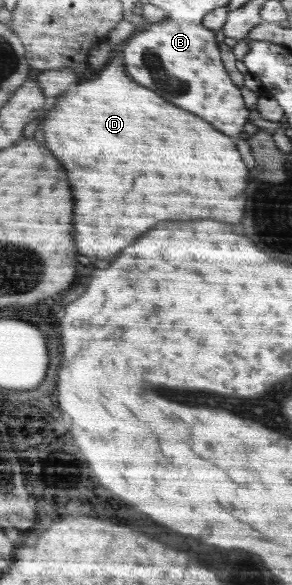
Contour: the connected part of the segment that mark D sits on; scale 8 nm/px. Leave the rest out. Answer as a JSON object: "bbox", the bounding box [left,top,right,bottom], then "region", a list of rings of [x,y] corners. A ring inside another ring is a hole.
{"bbox":[45,40,249,259],"region":[[[123,40],[113,49],[114,57],[108,62],[109,65],[100,69],[99,77],[93,81],[81,83],[75,93],[67,93],[55,109],[49,113],[45,125],[47,131],[47,145],[49,149],[63,161],[71,175],[71,187],[75,189],[75,243],[79,245],[81,255],[97,257],[97,259],[113,259],[117,257],[125,247],[129,247],[133,241],[137,241],[135,235],[143,235],[157,227],[157,221],[189,221],[189,219],[215,219],[215,221],[227,221],[227,223],[239,223],[243,219],[243,207],[245,207],[245,195],[243,191],[247,189],[247,177],[249,169],[243,163],[235,143],[231,141],[231,136],[223,133],[205,121],[202,117],[197,117],[194,112],[188,112],[179,106],[167,103],[166,99],[161,99],[153,91],[145,89],[143,85],[135,83],[129,79],[129,74],[123,63],[123,52],[126,40]]]}

